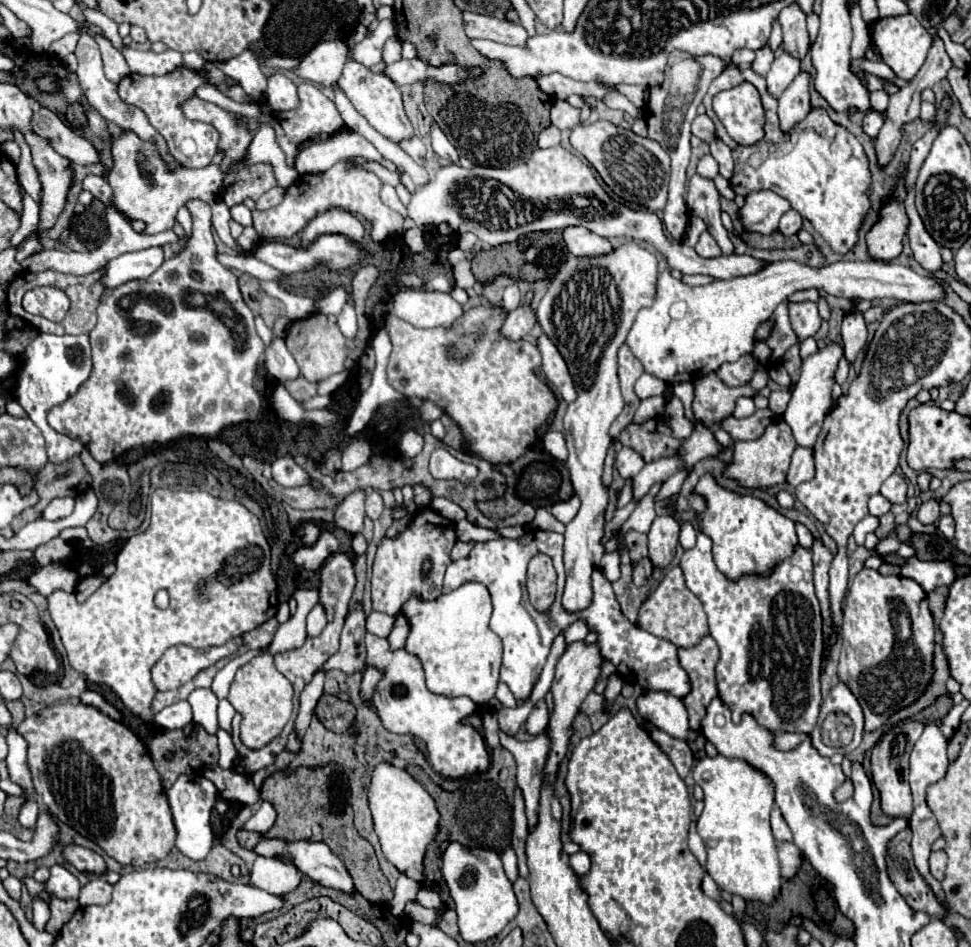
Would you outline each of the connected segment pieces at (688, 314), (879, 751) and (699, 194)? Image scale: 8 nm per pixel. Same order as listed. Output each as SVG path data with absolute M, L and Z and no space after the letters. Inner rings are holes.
M799 262L767 264L759 274L739 276L731 280L713 280L707 286L687 286L675 280L669 270L661 272L657 282L657 298L653 306L639 310L625 344L643 364L647 374L661 378L667 384L695 382L709 372L715 372L723 362L735 362L753 352L755 330L765 322L777 304L785 302L793 292L817 288L827 294L855 300L895 298L901 302L939 300L943 288L923 278L907 266L881 262L835 262L821 268L811 268Z
M905 720L897 724L893 730L889 730L873 748L871 752L871 776L873 782L881 794L881 810L891 818L905 818L909 822L909 816L913 812L911 802L911 790L909 790L909 754L919 740L923 732L923 724L917 720Z
M693 176L689 180L689 192L687 192L687 208L691 214L699 216L707 224L707 232L715 238L721 252L725 256L735 252L733 242L729 240L727 230L721 224L721 208L719 208L719 192L713 184L713 180L703 176Z

